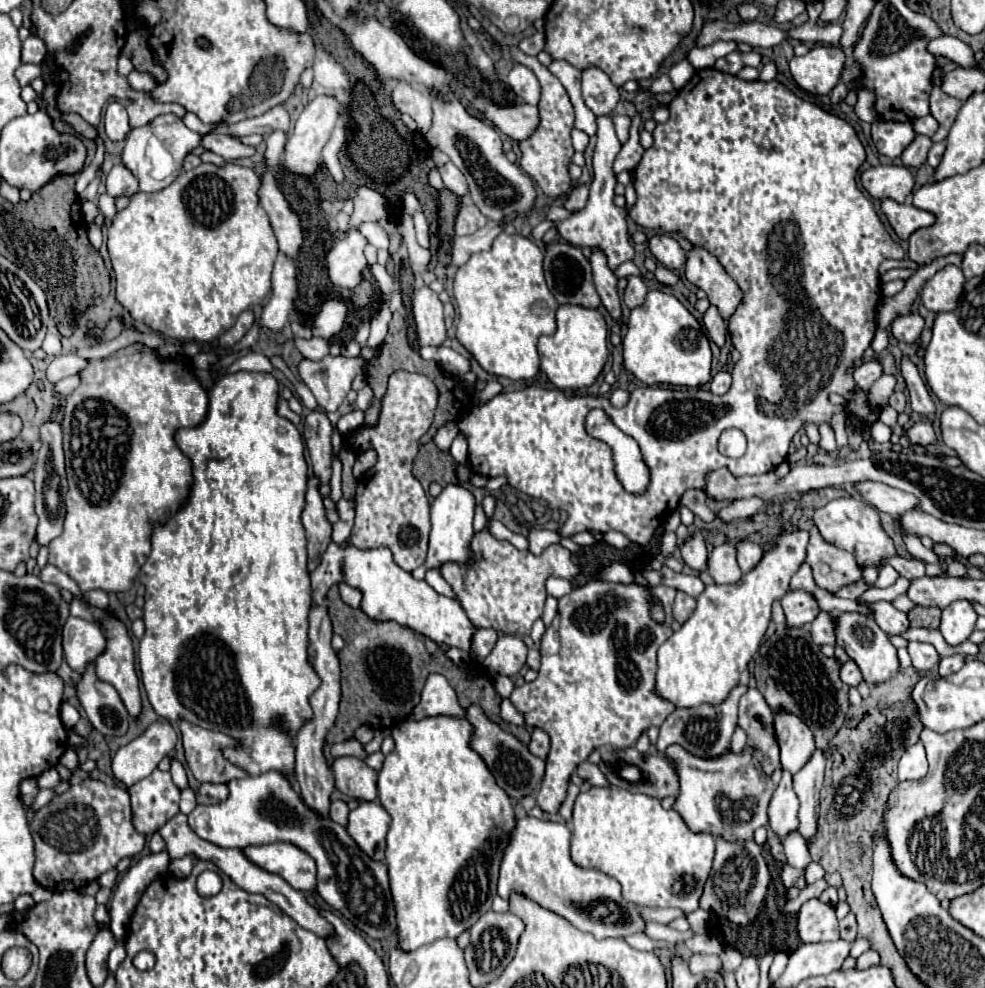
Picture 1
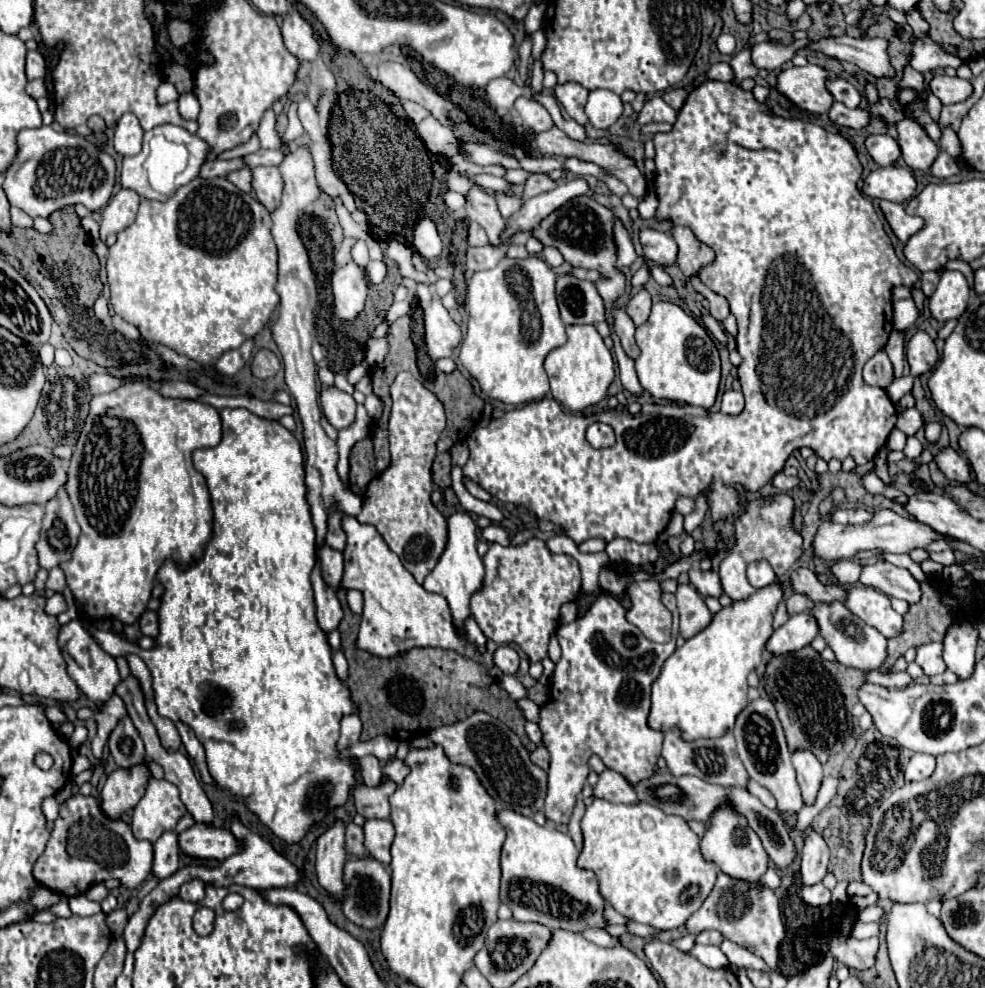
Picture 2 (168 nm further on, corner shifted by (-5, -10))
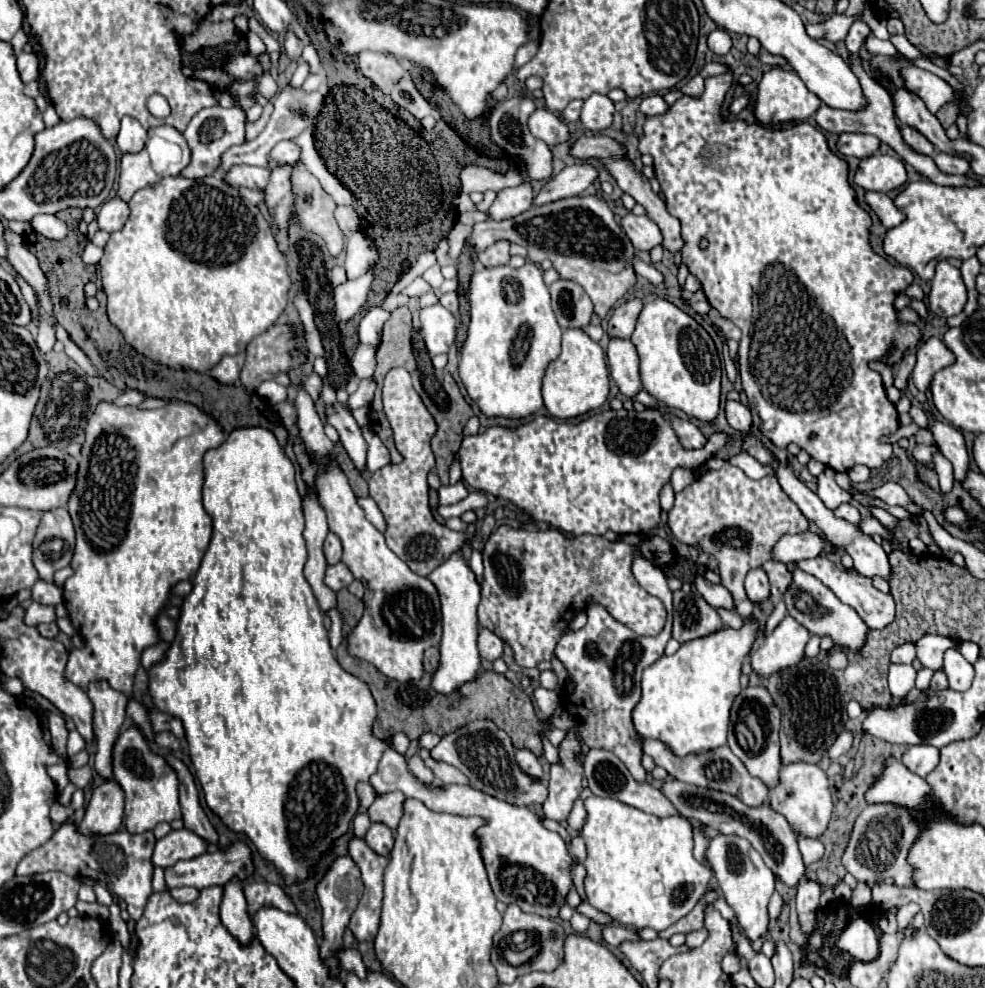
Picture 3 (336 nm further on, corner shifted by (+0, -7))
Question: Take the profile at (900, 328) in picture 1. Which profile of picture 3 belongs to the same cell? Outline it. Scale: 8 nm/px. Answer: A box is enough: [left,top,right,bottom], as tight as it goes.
[912,337,956,391]

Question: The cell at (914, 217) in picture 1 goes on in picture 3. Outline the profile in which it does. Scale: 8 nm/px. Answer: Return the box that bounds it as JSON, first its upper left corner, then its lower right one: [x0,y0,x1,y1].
[864,191,902,229]

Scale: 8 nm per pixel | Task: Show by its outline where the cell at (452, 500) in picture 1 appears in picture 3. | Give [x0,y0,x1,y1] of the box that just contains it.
[428,551,482,695]

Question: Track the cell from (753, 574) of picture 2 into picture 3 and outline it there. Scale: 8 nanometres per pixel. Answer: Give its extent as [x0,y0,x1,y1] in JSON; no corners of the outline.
[746,569,770,603]

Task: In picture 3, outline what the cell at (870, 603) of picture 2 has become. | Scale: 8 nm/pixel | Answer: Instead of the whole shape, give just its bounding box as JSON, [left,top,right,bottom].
[798,555,894,629]

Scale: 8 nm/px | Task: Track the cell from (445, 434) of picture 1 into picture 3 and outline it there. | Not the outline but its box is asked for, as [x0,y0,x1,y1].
[438,481,468,505]

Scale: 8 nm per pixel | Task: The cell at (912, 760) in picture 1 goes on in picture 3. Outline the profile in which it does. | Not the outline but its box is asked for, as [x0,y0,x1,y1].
[902,745,940,777]

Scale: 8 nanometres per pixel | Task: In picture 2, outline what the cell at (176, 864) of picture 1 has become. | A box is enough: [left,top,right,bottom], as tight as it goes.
[179,878,205,902]

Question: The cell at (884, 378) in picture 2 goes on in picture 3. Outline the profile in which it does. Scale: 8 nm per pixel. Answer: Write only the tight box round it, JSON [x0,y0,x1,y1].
[870,363,894,387]

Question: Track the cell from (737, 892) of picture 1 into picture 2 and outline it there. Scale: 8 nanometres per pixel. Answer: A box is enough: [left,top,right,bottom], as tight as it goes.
[687,872,785,970]

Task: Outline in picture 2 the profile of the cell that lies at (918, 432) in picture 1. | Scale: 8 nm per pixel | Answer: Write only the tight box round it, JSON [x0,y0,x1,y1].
[935,448,969,482]

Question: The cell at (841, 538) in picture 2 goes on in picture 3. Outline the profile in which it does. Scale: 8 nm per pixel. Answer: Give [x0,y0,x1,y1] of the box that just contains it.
[772,531,836,565]

